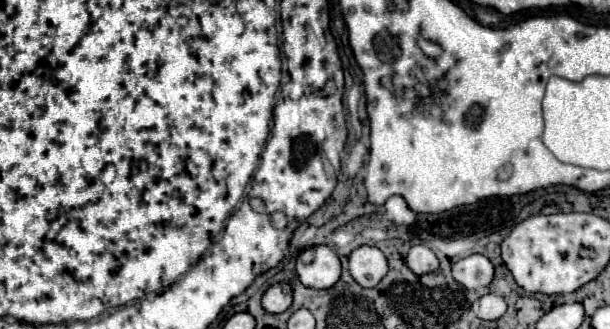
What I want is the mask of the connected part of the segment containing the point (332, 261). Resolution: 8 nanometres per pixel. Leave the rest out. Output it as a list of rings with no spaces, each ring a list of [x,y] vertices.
[[[328,245],[314,247],[316,259],[310,265],[296,261],[296,275],[302,285],[314,289],[330,289],[340,277],[340,259]]]

